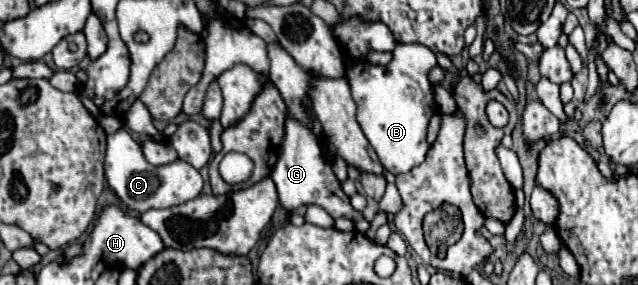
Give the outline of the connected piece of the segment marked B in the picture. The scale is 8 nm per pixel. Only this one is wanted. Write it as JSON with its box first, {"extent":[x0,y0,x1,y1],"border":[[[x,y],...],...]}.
{"extent":[348,43,436,175],"border":[[[398,43],[392,55],[392,61],[384,67],[374,67],[366,61],[352,65],[348,69],[348,81],[352,87],[352,99],[358,107],[356,121],[360,129],[374,147],[382,167],[394,175],[400,175],[420,165],[430,149],[426,133],[428,121],[436,111],[436,103],[428,73],[436,67],[436,55],[418,43]]]}

